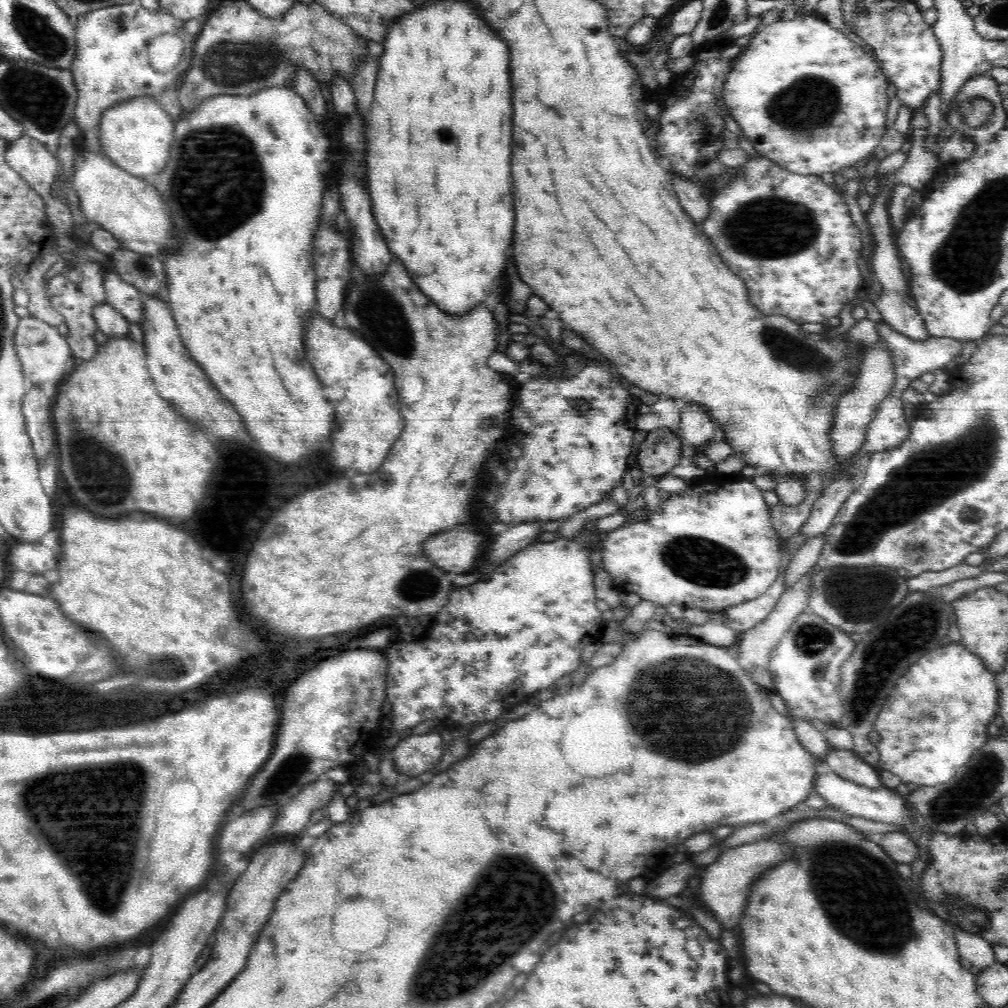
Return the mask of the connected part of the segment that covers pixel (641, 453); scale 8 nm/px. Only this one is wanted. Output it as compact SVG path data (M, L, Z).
M666 427L641 434L635 448L639 468L646 475L668 473L680 463L681 446L680 436Z

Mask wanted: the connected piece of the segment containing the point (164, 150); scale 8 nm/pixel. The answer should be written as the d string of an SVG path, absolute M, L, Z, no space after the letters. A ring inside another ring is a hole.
M138 96L114 104L104 111L95 131L100 140L100 153L138 178L159 174L164 170L170 156L175 122L152 96Z

